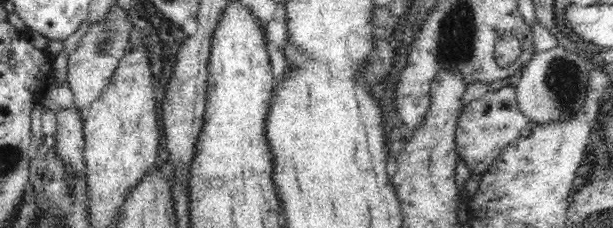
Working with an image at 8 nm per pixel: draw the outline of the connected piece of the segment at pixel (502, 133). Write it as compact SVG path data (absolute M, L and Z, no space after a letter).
M515 83L506 85L496 92L489 91L480 100L462 106L457 124L455 134L457 156L465 161L470 174L481 175L508 144L523 136L523 129L531 127L530 120L517 104Z

